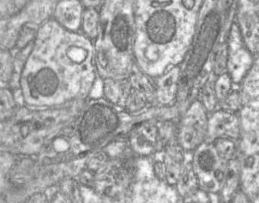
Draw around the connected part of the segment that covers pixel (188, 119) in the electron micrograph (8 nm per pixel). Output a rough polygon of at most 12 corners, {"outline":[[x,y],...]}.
{"outline":[[195,99],[177,122],[177,142],[193,152],[205,139],[209,113]]}

